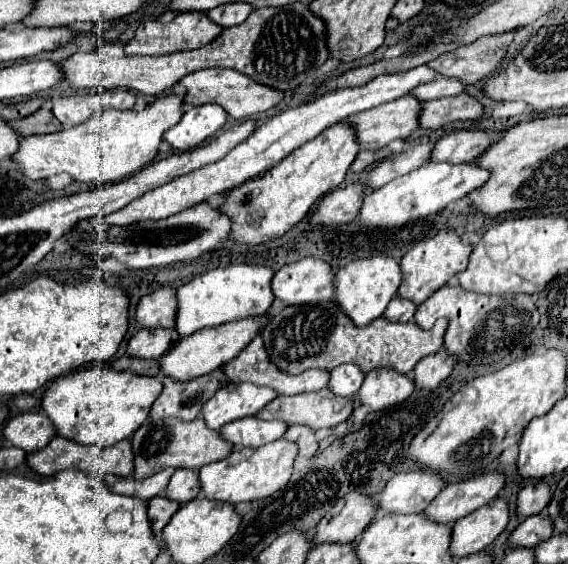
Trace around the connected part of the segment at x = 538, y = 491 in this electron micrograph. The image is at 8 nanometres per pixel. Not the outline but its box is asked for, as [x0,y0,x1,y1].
[517,481,551,517]

